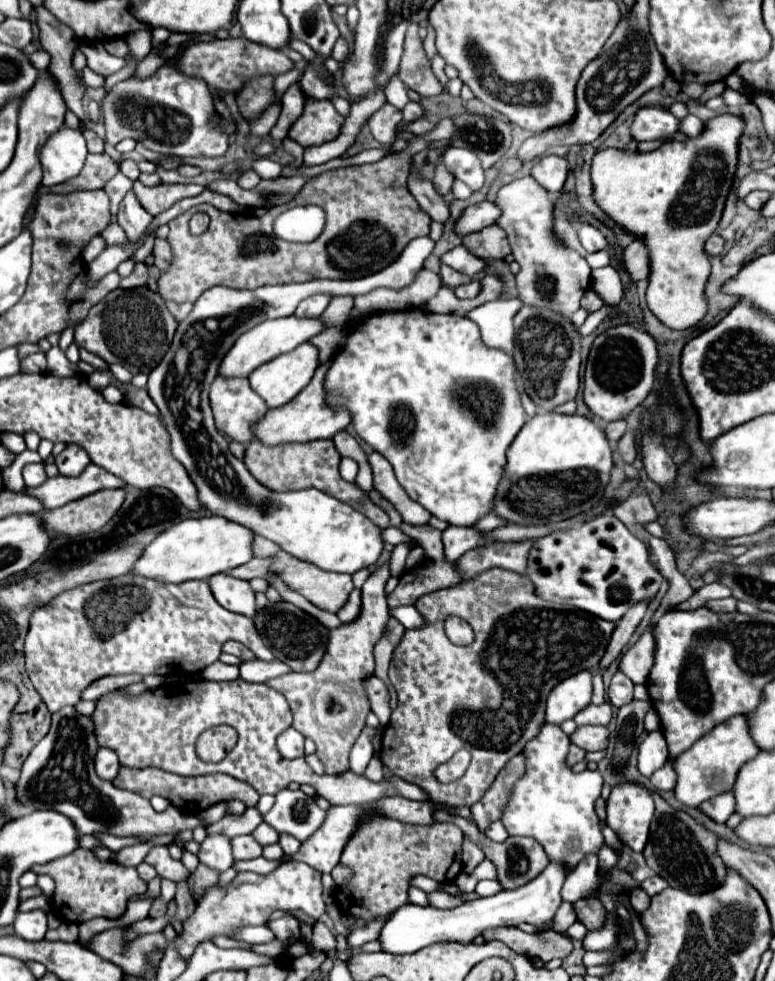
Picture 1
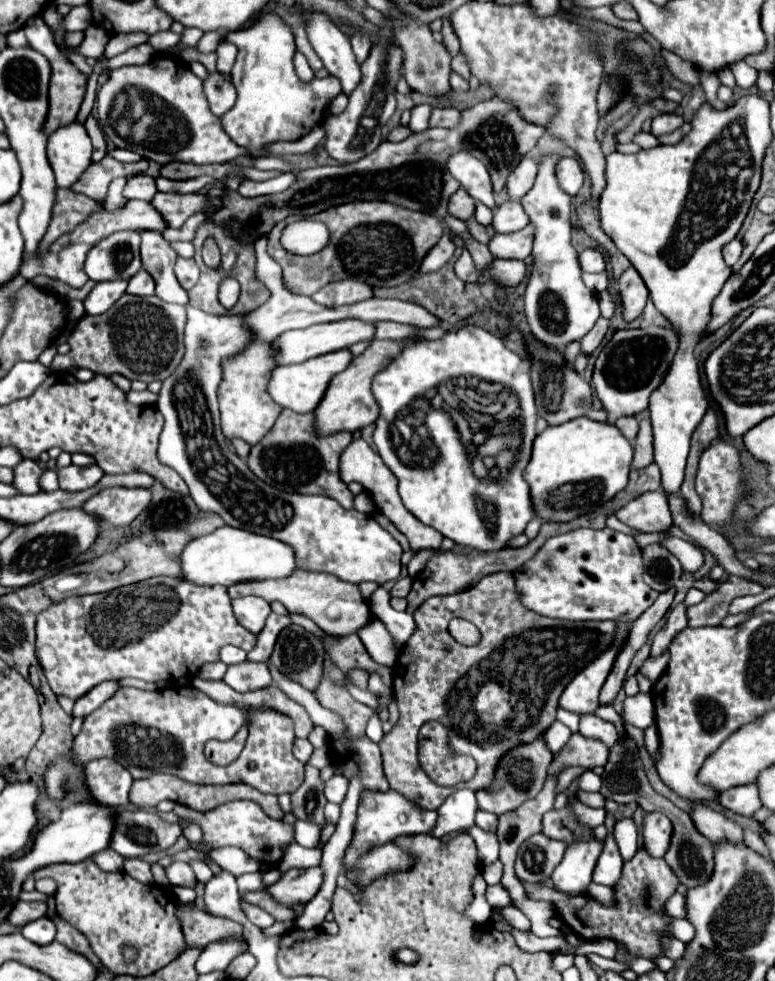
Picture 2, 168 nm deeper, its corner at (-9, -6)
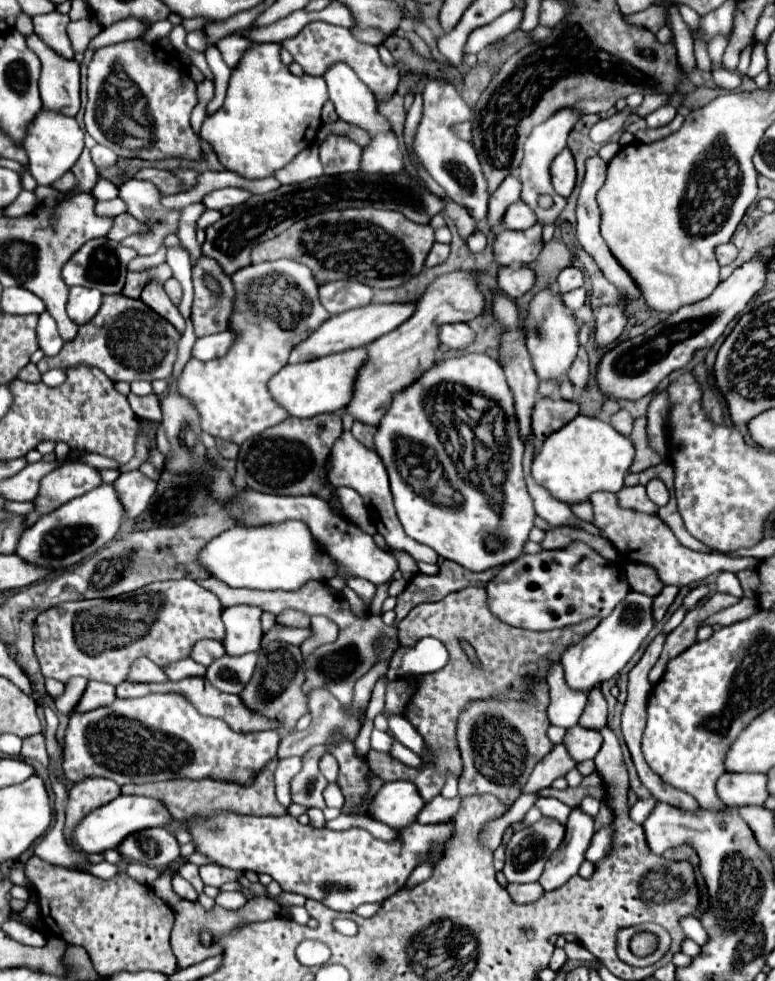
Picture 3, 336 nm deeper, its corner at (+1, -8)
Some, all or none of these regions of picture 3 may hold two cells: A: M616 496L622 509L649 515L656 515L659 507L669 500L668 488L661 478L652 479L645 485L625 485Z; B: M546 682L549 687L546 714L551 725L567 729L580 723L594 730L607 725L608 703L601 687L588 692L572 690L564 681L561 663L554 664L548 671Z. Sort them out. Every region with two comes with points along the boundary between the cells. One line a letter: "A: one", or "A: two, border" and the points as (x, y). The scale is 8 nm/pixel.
A: two, border (645, 485), (646, 494), (658, 507)
B: two, border (588, 692), (585, 705), (578, 718), (579, 722)

